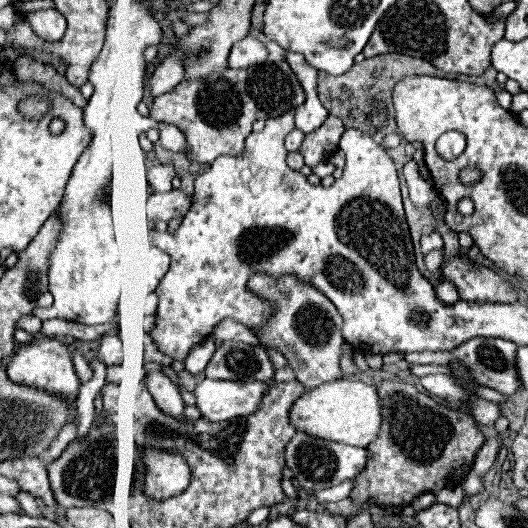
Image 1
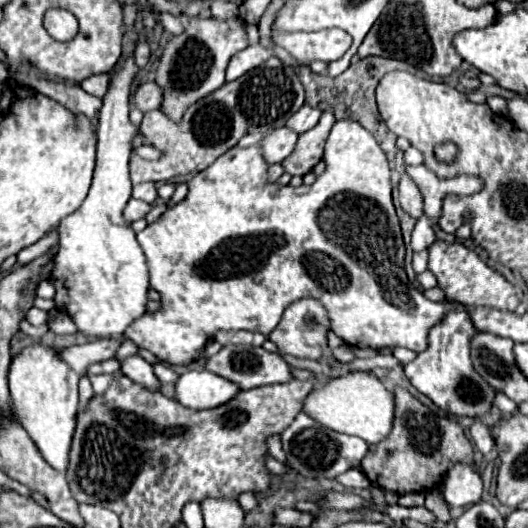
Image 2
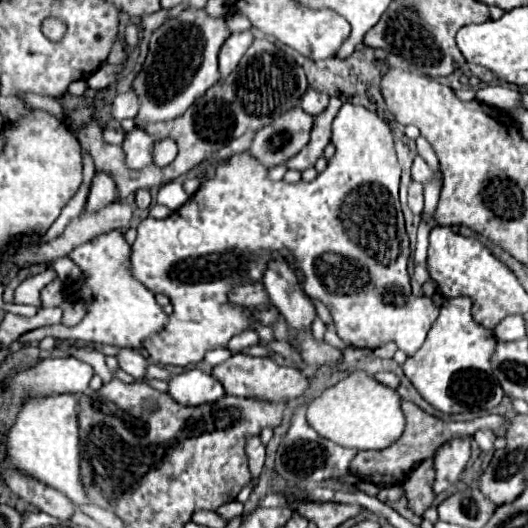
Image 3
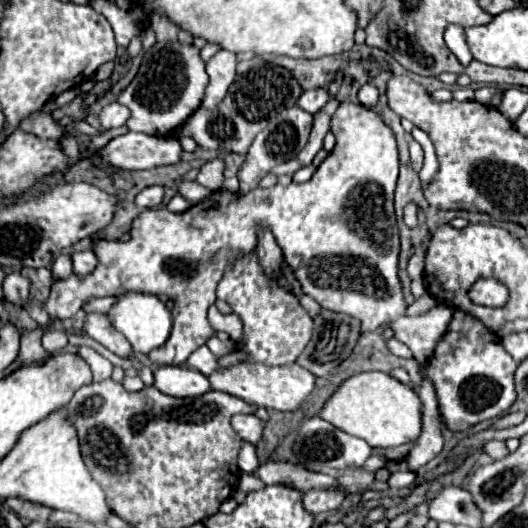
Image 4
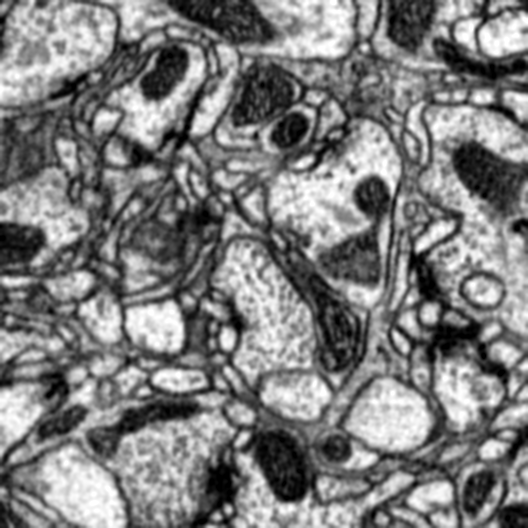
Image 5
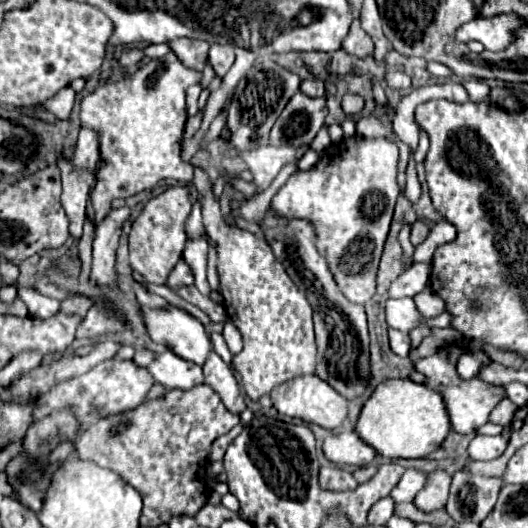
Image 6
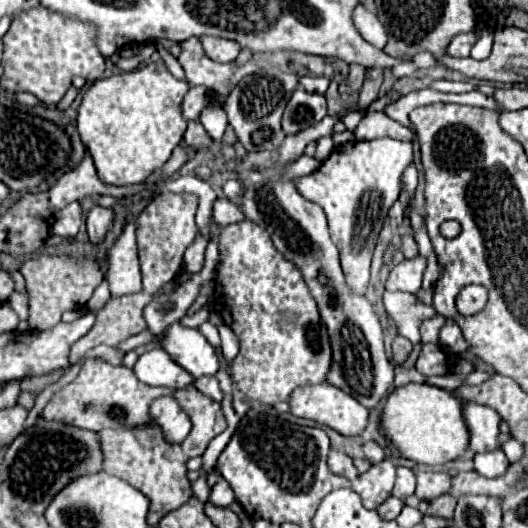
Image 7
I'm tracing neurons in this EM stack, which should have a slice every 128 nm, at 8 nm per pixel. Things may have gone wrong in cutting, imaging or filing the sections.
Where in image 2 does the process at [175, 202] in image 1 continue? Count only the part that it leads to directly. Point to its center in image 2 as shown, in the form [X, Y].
[137, 209]

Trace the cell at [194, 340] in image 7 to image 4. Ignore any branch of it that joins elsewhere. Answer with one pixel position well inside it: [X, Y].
[143, 320]

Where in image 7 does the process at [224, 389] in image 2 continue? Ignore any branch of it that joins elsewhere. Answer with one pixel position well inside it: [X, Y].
[155, 368]

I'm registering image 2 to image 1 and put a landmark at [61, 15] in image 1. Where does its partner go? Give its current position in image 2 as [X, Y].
[69, 15]

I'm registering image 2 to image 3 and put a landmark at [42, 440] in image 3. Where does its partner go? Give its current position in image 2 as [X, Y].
[42, 439]

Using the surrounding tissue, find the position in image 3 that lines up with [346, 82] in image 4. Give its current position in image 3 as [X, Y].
[351, 82]

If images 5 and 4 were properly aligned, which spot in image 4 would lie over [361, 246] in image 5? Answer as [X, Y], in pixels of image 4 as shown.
[358, 253]

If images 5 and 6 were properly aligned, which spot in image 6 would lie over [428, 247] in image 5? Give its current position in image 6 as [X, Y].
[431, 251]

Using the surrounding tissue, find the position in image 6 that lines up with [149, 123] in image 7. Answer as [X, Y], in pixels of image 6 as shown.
[146, 125]

